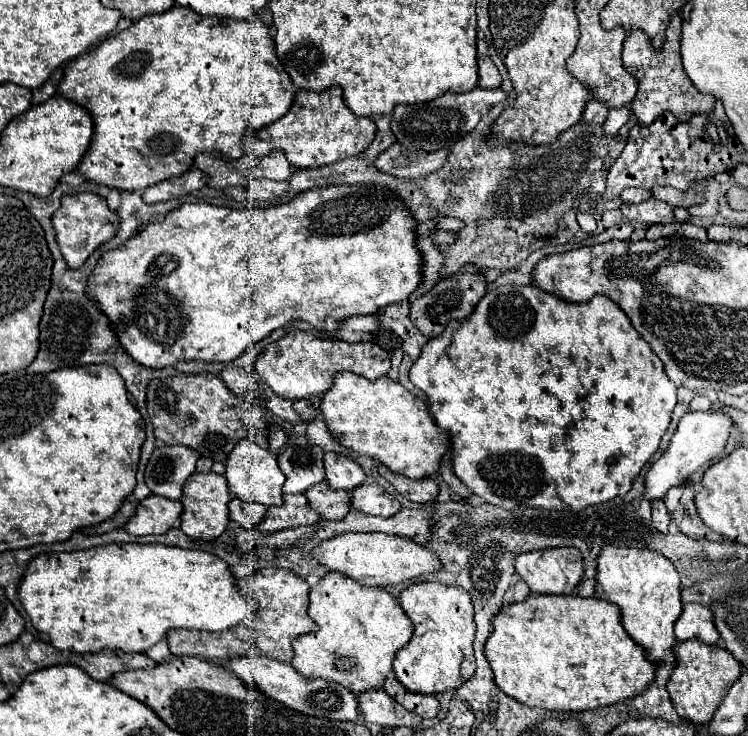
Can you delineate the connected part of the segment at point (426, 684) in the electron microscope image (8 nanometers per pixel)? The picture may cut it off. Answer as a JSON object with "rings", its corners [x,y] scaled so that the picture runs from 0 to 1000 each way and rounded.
{"rings":[[[553,792],[532,811],[535,825],[553,846],[553,863],[545,876],[527,890],[527,917],[535,931],[551,942],[586,944],[615,933],[634,917],[634,827],[626,803],[591,792]]]}

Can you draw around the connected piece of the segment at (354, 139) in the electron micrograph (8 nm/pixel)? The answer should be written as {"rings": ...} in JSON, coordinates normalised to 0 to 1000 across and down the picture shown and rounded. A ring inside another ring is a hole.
{"rings":[[[441,118],[430,126],[401,121],[396,124],[388,151],[377,162],[350,173],[348,178],[340,178],[330,207],[350,215],[368,202],[377,202],[393,227],[430,227],[484,208],[500,192],[500,181],[503,170],[497,162],[479,159],[460,145],[455,118]]]}

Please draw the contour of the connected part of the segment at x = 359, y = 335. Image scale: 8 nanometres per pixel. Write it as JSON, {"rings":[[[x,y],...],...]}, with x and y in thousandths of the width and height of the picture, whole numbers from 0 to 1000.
{"rings":[[[503,428],[468,431],[468,433],[460,433],[460,439],[455,439],[455,447],[447,452],[447,458],[460,463],[484,463],[487,452],[497,452],[503,444],[505,444]]]}

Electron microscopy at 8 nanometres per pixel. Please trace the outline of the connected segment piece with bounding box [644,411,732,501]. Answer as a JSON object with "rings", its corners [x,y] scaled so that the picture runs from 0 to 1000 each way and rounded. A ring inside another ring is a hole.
{"rings":[[[920,558],[906,572],[906,580],[896,596],[890,615],[885,615],[882,624],[864,643],[861,678],[869,678],[869,681],[885,678],[896,662],[914,659],[941,629],[960,621],[968,613],[976,580],[979,580],[979,572],[968,561],[957,561],[957,558],[928,558],[925,561],[925,558]]]}

